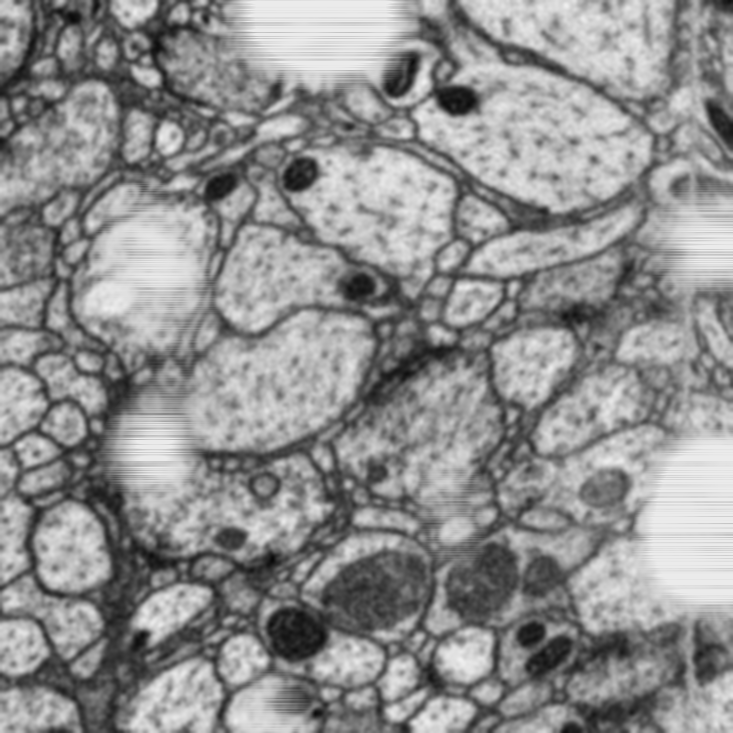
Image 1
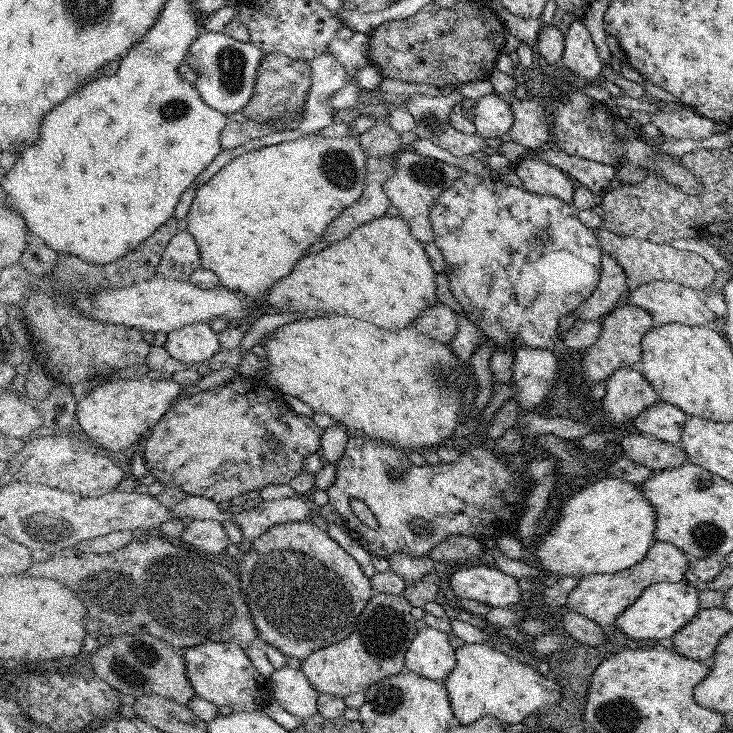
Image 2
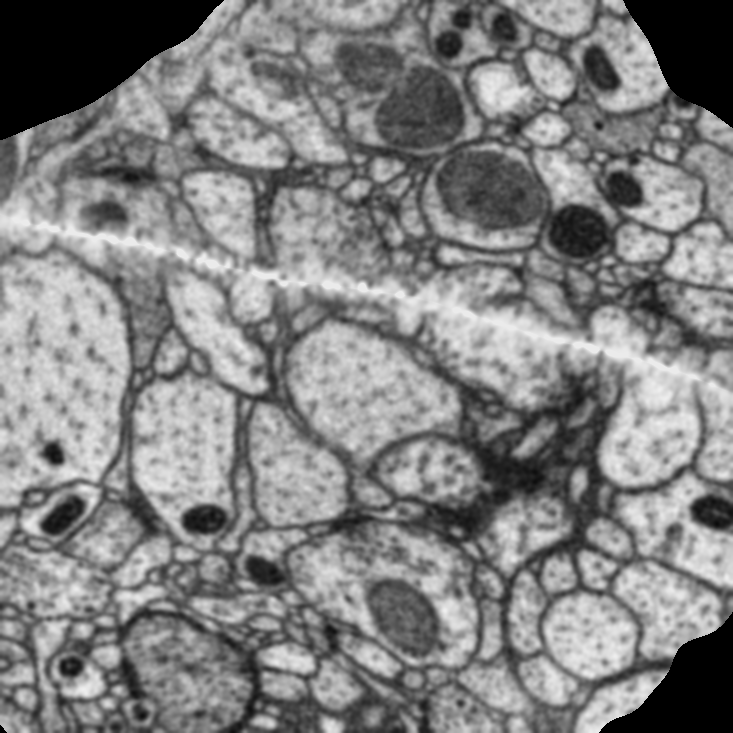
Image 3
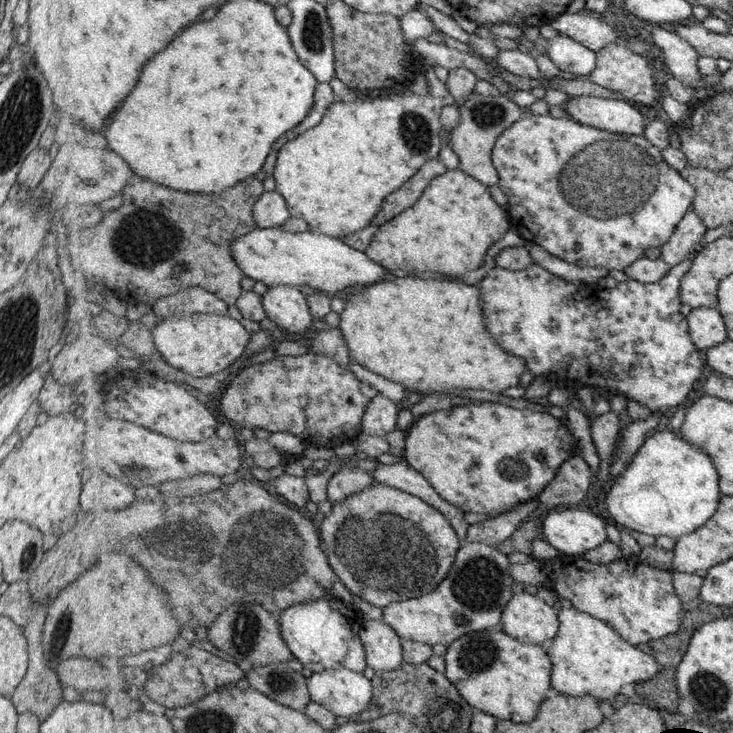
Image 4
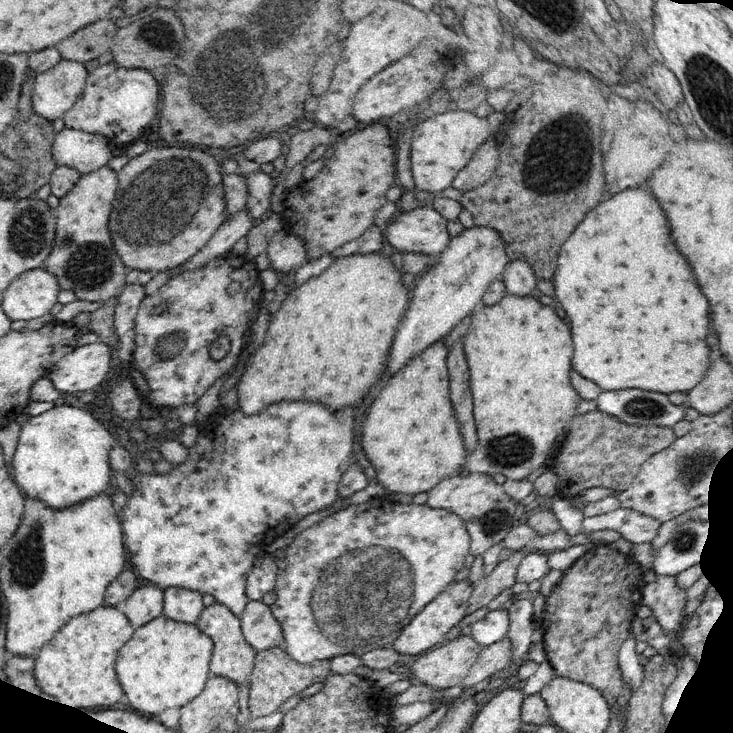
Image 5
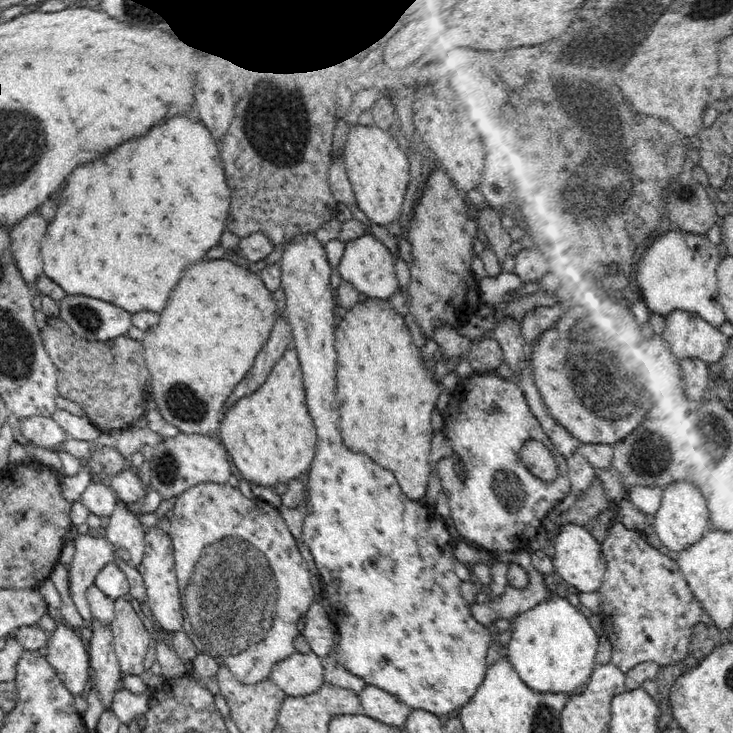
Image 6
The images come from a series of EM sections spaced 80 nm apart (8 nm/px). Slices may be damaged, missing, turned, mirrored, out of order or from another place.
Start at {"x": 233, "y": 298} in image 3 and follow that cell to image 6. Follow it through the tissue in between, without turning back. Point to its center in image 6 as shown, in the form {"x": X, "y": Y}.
{"x": 370, "y": 266}

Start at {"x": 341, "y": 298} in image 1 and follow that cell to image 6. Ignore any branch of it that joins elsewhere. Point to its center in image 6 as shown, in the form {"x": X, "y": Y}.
{"x": 271, "y": 436}

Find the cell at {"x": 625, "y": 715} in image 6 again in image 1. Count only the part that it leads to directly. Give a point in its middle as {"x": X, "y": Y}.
{"x": 16, "y": 647}

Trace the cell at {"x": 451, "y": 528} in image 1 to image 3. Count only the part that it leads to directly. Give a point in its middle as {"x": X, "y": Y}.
{"x": 385, "y": 169}

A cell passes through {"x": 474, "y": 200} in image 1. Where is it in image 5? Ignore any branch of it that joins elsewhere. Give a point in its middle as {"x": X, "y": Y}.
{"x": 518, "y": 277}

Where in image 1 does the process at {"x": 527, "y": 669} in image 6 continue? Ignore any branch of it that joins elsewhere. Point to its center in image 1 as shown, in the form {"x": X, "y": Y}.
{"x": 71, "y": 559}

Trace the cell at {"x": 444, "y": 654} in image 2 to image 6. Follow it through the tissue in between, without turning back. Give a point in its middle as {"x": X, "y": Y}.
{"x": 681, "y": 522}

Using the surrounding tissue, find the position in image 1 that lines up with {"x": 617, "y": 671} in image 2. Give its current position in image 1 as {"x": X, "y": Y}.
{"x": 65, "y": 707}

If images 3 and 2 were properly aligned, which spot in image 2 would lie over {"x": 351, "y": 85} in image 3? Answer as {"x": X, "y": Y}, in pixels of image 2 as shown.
{"x": 92, "y": 565}

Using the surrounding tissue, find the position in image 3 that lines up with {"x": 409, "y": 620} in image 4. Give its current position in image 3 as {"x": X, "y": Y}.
{"x": 545, "y": 156}

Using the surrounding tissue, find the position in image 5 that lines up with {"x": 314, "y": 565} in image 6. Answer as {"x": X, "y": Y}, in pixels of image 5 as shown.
{"x": 306, "y": 523}

